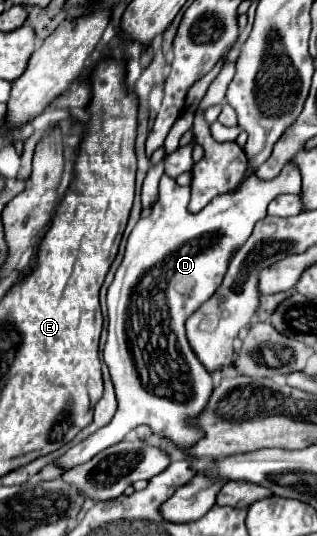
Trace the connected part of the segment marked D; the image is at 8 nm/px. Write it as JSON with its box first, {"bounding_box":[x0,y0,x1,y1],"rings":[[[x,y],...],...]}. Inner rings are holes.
{"bounding_box":[53,162,301,470],"rings":[[[289,162],[281,170],[281,174],[275,176],[273,180],[261,180],[253,174],[245,182],[241,182],[235,190],[213,198],[197,214],[191,214],[187,208],[189,204],[187,186],[179,186],[173,178],[163,174],[159,188],[161,188],[161,194],[155,202],[155,208],[151,208],[151,216],[139,220],[133,232],[129,234],[125,258],[107,292],[109,334],[107,334],[107,342],[103,350],[103,360],[109,366],[119,408],[113,420],[107,426],[103,426],[103,430],[97,430],[95,434],[91,434],[91,438],[79,442],[77,446],[69,448],[61,458],[53,460],[53,464],[65,470],[77,464],[83,464],[91,456],[105,450],[107,446],[121,442],[129,430],[141,424],[151,426],[153,434],[165,434],[175,444],[179,444],[179,448],[187,448],[191,446],[191,442],[197,442],[201,438],[199,430],[189,428],[185,420],[191,416],[197,416],[199,410],[203,410],[213,390],[213,378],[211,378],[211,372],[199,362],[199,358],[195,356],[195,352],[191,350],[187,342],[185,320],[217,292],[229,268],[229,262],[235,256],[235,250],[239,250],[243,242],[251,236],[255,224],[267,216],[267,204],[271,202],[271,198],[279,194],[299,194],[301,174],[295,162]]]}

